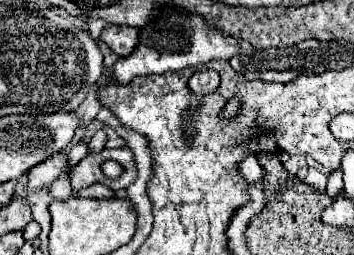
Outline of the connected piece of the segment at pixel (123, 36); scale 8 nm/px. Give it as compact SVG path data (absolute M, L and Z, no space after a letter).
M111 25L103 31L101 41L121 57L129 57L139 45L139 31L135 27Z

